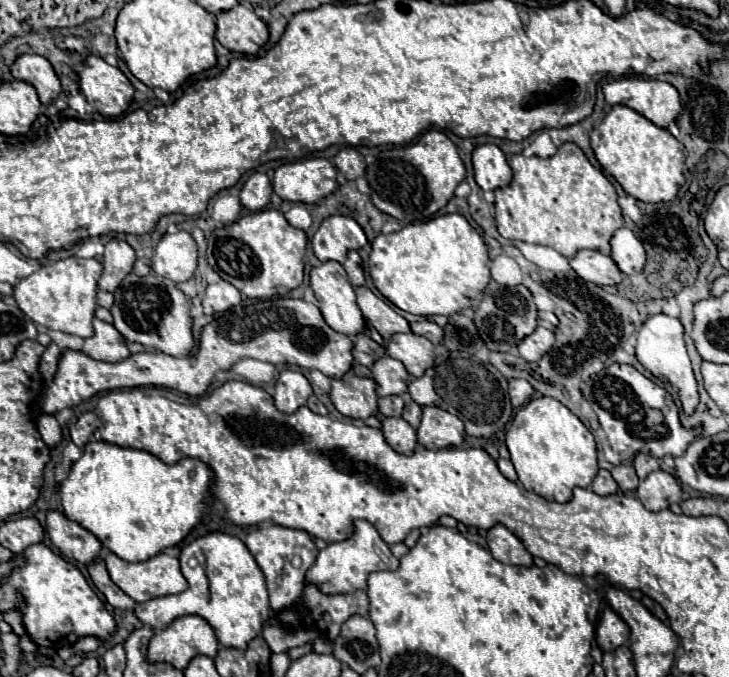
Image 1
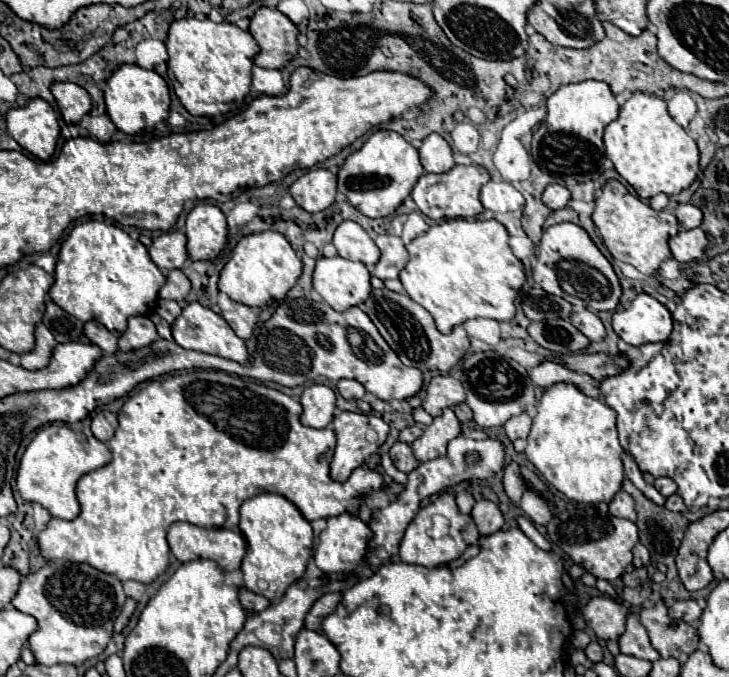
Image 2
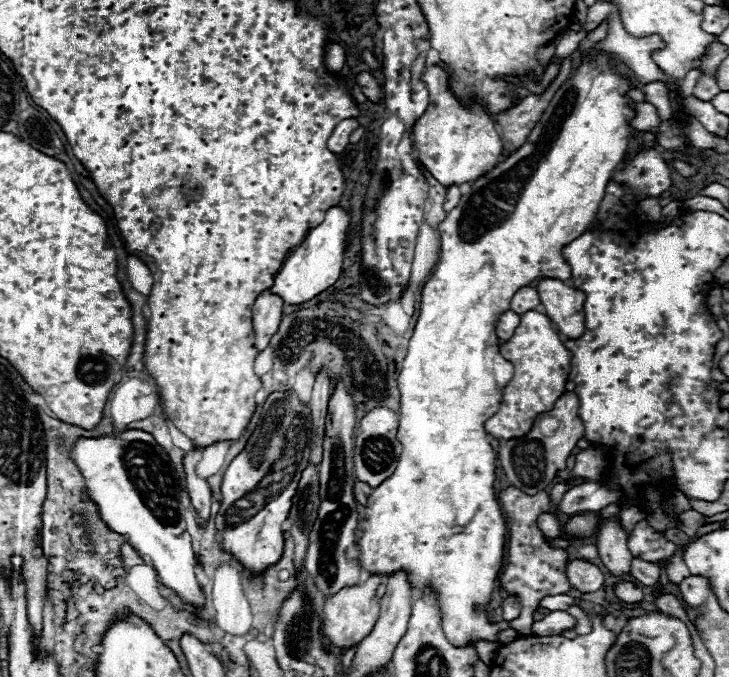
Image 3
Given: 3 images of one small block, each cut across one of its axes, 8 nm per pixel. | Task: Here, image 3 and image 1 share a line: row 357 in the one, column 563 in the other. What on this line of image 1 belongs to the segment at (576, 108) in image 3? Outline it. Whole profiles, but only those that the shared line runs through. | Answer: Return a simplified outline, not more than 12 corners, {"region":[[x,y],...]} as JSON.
{"region":[[554,398],[506,446],[526,490],[568,502],[598,472],[590,430]]}

